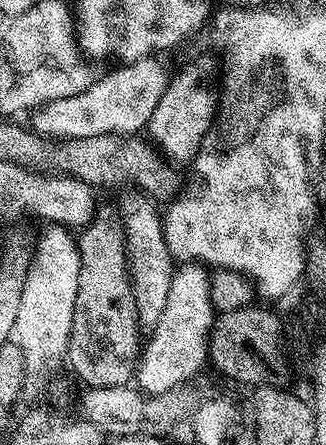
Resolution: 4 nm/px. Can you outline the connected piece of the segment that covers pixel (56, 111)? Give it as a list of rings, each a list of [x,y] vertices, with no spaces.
[[[159,56],[142,57],[137,61],[117,64],[108,74],[97,76],[96,82],[70,99],[54,99],[31,114],[31,128],[51,139],[86,139],[107,133],[139,134],[154,114],[159,97],[169,83],[170,73],[164,70]]]

